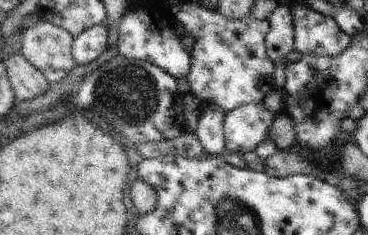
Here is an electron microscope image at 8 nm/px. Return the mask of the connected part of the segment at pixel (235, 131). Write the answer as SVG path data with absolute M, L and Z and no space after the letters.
M264 103L249 104L225 115L223 124L227 153L242 155L267 141L275 114Z

